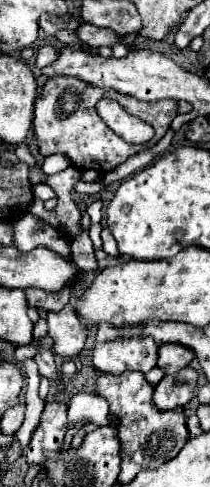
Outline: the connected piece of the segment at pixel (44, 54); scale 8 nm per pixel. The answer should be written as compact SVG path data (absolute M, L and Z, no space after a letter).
M50 45L40 47L40 53L34 57L34 67L44 69L48 63L52 63L52 59L56 59L56 49Z

